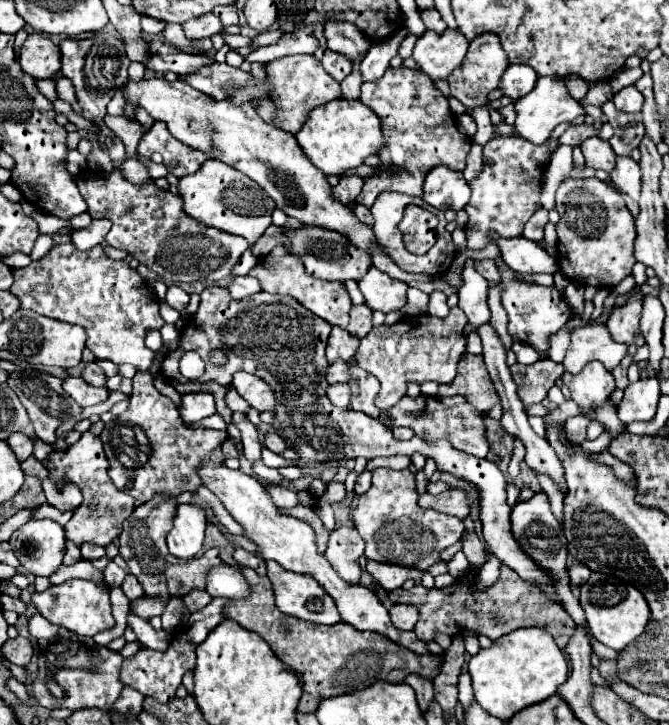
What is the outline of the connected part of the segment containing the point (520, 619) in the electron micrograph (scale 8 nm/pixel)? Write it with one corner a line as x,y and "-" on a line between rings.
503,566
499,580
485,592
477,592
477,588
469,584
467,578
459,578
453,586
443,590
437,590
437,588
427,590
425,586
413,586
411,590
405,590
405,588
391,590
387,592
387,596
393,604
403,602
403,604
417,606
419,622
413,632
423,642
433,640
433,634
437,632
453,636
455,632
461,632
461,630
473,630
477,634
489,636
491,640
497,640
499,636
509,634
517,628
535,626
535,628
545,628
555,638
557,646
565,648
567,636
571,636
575,630
575,622
563,610
561,604
557,604
555,600
549,600
539,586
525,582
517,572
513,572
507,566

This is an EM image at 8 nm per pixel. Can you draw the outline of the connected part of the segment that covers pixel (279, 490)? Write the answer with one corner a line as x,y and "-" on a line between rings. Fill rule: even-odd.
269,484
269,486
265,486
265,490
267,490
267,494
271,496
271,500
273,500
273,504
275,506
279,506
279,508
283,508
283,506
295,506
299,500
297,500
297,492
293,492
293,490
289,490
289,488
285,488
285,486
277,486
277,484

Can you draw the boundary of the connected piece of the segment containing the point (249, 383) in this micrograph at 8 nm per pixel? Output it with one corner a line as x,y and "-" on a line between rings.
237,372
233,376
233,386
241,394
241,398
247,400
247,404
251,408
255,408
259,412
273,410
273,404
275,404
273,390
259,376
253,376
249,372

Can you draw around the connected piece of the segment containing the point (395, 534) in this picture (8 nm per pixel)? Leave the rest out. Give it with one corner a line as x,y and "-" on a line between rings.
377,468
373,472
371,488
359,498
359,504
353,510
353,524
361,538
365,540
367,560
411,566
425,572
429,566
439,562
441,550
461,540
465,526
459,518
419,508
417,498
419,494
415,490
415,474
409,468
405,470

